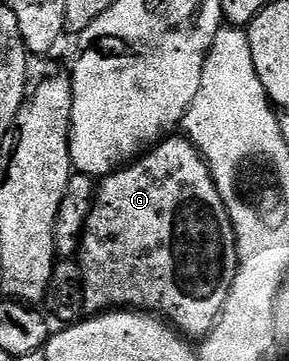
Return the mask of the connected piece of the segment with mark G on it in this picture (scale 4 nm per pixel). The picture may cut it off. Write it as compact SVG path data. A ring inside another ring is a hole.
M178 136L163 138L129 166L107 174L97 183L92 212L80 239L84 300L90 312L111 308L149 312L169 322L179 335L201 340L218 323L232 280L236 280L236 232L206 159L189 138L174 137Z

